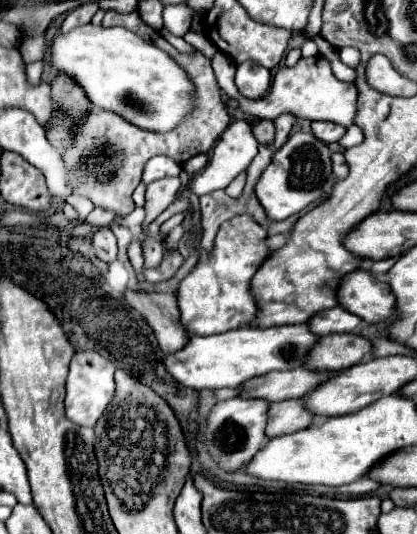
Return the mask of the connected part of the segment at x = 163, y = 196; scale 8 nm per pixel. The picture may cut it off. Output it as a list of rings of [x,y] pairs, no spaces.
[[[169,177],[169,179],[161,179],[161,181],[153,181],[147,185],[147,203],[145,203],[145,211],[147,211],[147,217],[141,225],[143,231],[147,231],[149,223],[159,217],[173,201],[175,201],[175,195],[181,187],[181,181],[179,177]]]

